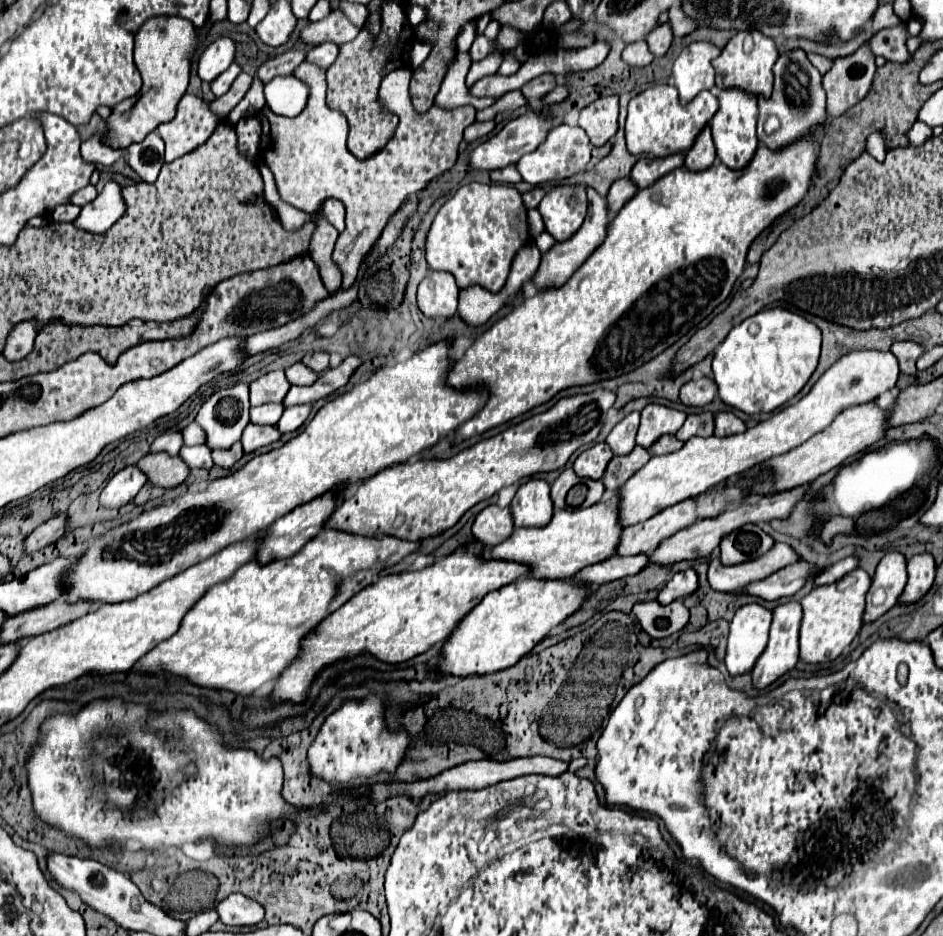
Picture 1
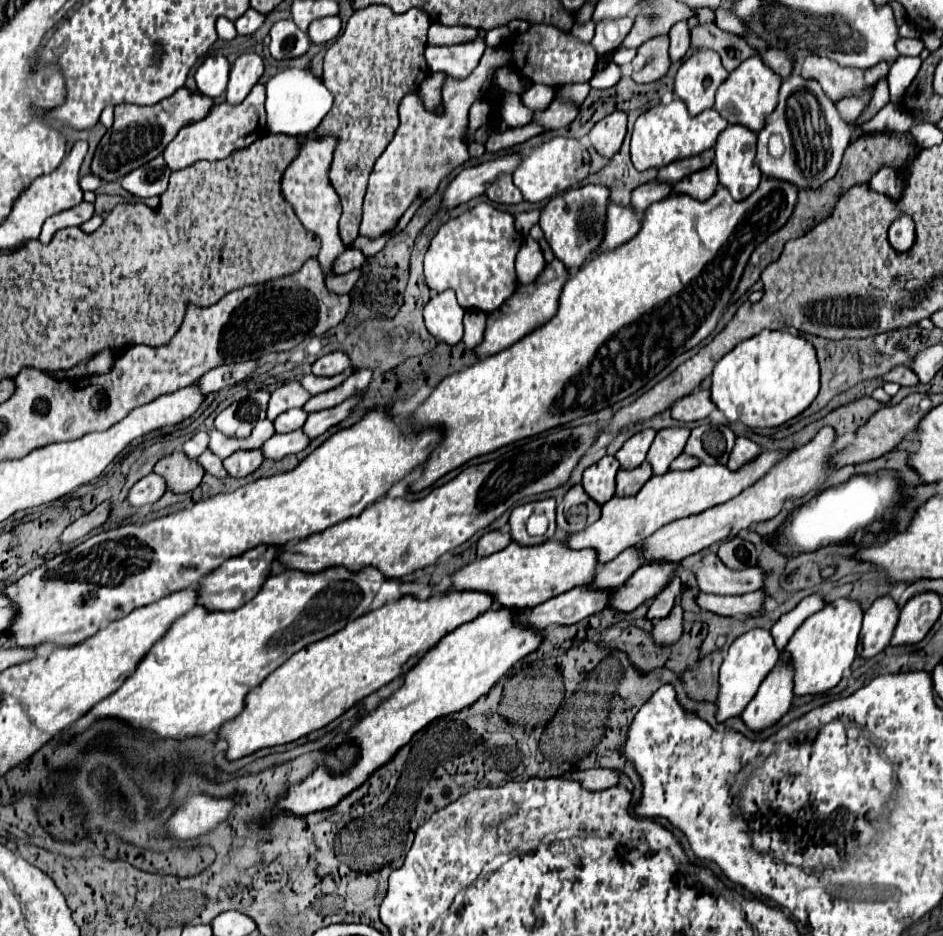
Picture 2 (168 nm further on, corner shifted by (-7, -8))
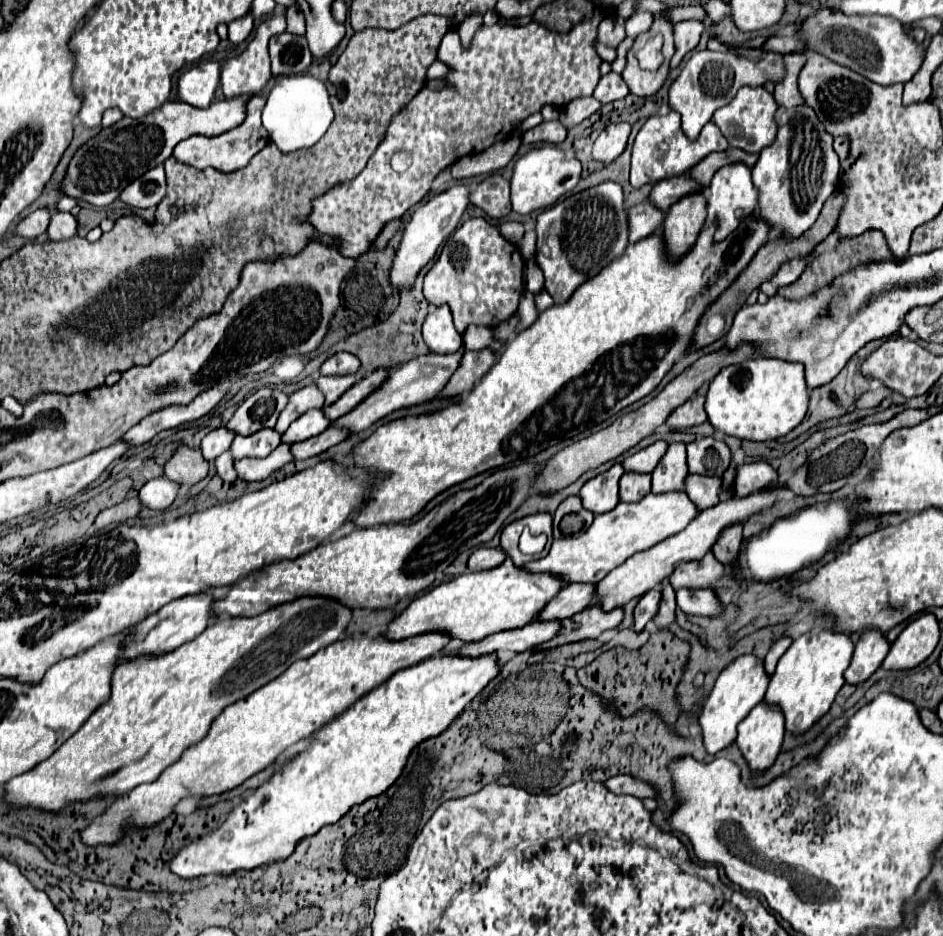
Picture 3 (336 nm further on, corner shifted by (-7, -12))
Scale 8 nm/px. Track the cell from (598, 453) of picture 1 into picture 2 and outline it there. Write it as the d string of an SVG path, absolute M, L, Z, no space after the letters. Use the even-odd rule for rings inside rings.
M602 457L596 465L592 465L584 471L582 487L598 505L604 505L614 495L614 491L616 491L614 477L616 477L618 467L620 465L618 465L616 457Z

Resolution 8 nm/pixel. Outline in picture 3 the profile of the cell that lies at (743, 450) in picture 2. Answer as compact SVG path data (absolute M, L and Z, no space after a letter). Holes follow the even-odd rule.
M754 461L754 463L742 463L736 467L734 487L736 497L746 497L748 491L760 489L760 485L768 485L768 481L776 481L776 471L766 461Z

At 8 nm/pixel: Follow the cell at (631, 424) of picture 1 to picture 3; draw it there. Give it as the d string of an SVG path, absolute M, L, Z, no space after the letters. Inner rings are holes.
M656 441L648 447L640 449L638 453L630 455L628 459L624 459L622 467L626 471L634 471L634 473L652 473L652 469L656 467L656 461L660 461L666 447L668 447L666 441Z

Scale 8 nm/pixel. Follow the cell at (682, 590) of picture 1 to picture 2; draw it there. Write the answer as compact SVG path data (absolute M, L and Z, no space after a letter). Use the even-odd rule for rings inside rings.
M672 577L672 581L668 581L668 585L660 591L660 595L654 597L648 613L646 613L646 619L660 619L660 617L666 617L674 605L674 599L676 595L682 593L682 583L678 577Z

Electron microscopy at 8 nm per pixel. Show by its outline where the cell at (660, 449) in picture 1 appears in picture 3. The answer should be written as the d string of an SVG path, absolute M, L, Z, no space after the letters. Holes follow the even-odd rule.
M690 473L686 477L686 493L692 495L692 499L696 499L696 505L702 505L702 509L718 503L720 485L722 485L722 481L718 477L710 477L710 475Z

